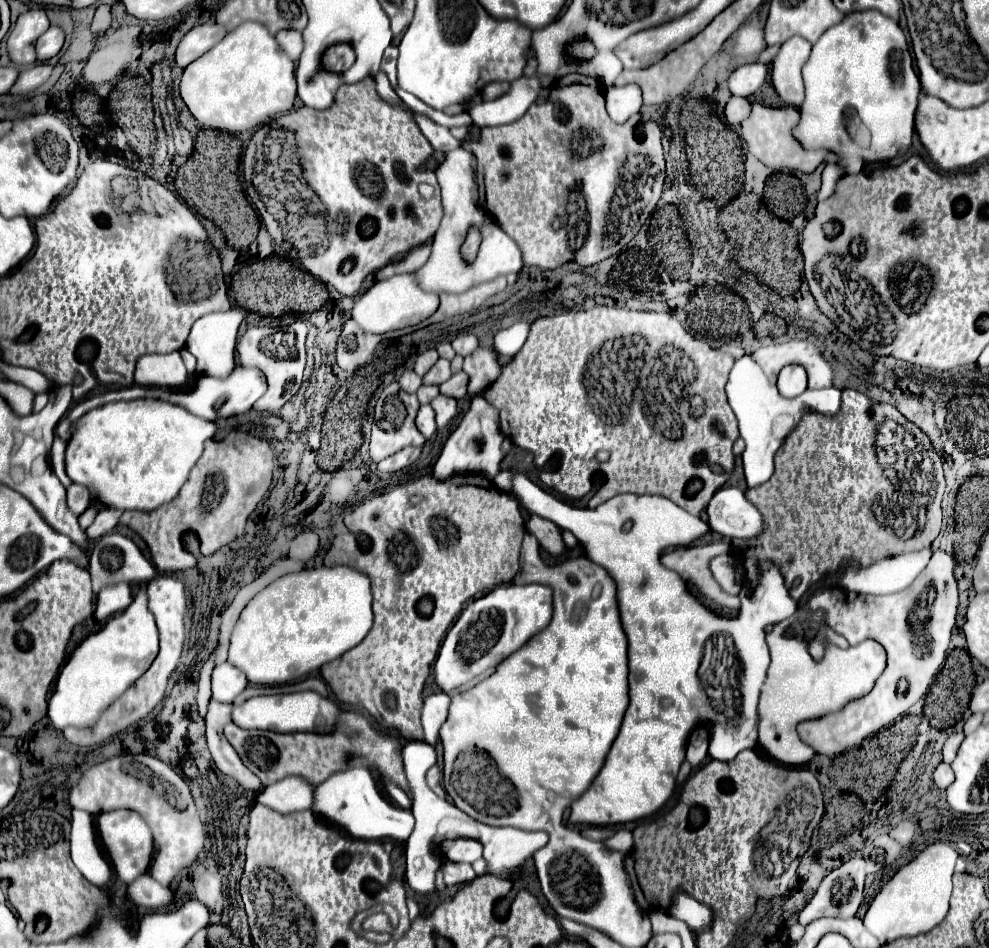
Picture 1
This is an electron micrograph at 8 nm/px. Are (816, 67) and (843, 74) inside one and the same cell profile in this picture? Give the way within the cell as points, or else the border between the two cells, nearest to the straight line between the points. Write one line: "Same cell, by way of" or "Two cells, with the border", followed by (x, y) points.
Same cell, by way of (829, 75)

